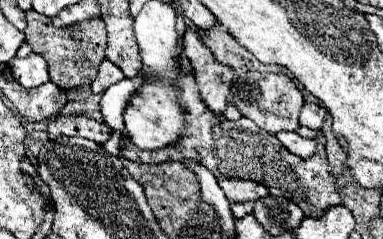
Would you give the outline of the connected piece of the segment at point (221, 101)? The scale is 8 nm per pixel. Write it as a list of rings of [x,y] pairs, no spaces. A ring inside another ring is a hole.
[[[189,27],[183,35],[183,53],[193,65],[201,99],[211,111],[223,113],[227,107],[227,93],[233,79],[233,69],[229,65],[219,63],[213,51],[203,43],[199,33]]]

